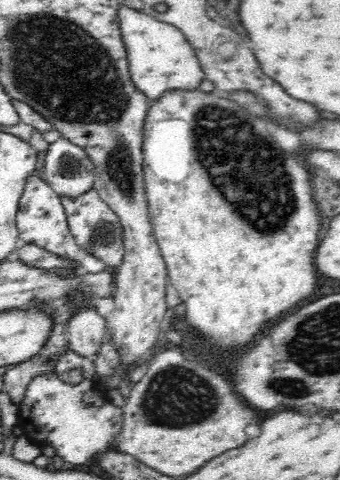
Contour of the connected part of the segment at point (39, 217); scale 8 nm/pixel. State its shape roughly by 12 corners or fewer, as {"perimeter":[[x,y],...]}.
{"perimeter":[[38,174],[24,188],[19,240],[68,259],[81,272],[111,269],[69,231],[60,195]]}

